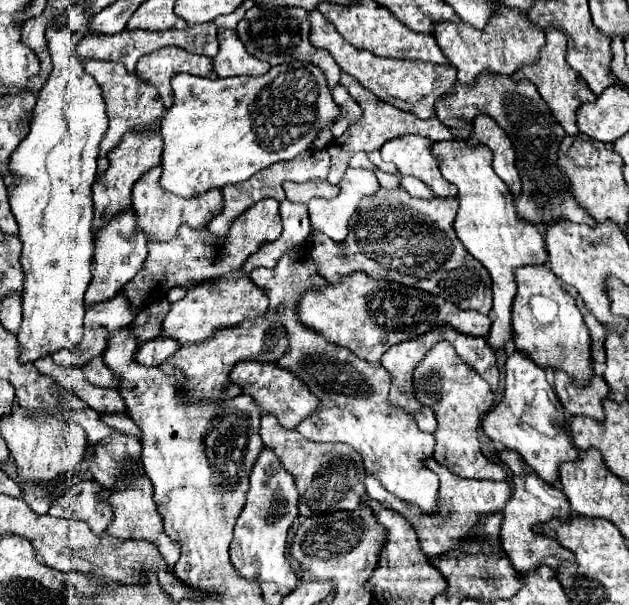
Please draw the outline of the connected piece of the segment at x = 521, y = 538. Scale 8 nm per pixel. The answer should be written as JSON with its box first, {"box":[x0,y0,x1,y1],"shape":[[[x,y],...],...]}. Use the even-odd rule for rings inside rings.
{"box":[497,448,573,570],"shape":[[[503,448],[503,450],[497,450],[497,458],[501,458],[501,462],[507,464],[513,472],[513,494],[511,494],[511,500],[503,508],[505,518],[501,524],[501,546],[503,546],[503,552],[507,554],[507,558],[511,560],[513,568],[533,570],[539,564],[537,558],[573,560],[573,554],[567,552],[567,548],[563,548],[561,544],[557,544],[557,540],[537,536],[533,532],[533,526],[537,526],[537,524],[547,524],[553,518],[569,518],[571,516],[569,500],[565,498],[561,488],[547,484],[541,476],[537,476],[537,472],[527,468],[527,464],[523,464],[523,458],[519,456],[519,452],[511,452],[511,450]]]}

